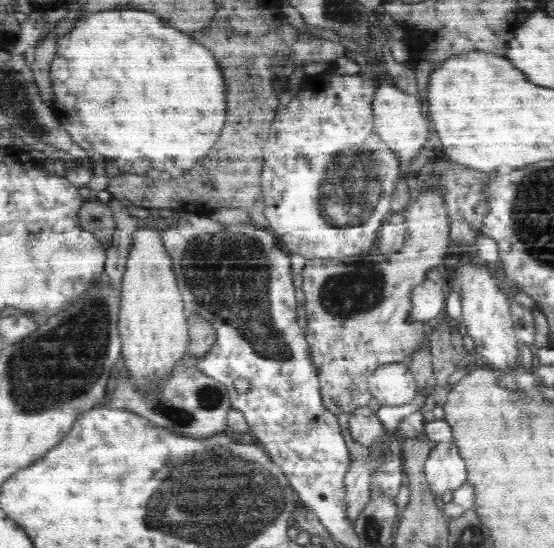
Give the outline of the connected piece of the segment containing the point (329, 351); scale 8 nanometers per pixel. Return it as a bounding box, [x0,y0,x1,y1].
[301,190,451,416]

